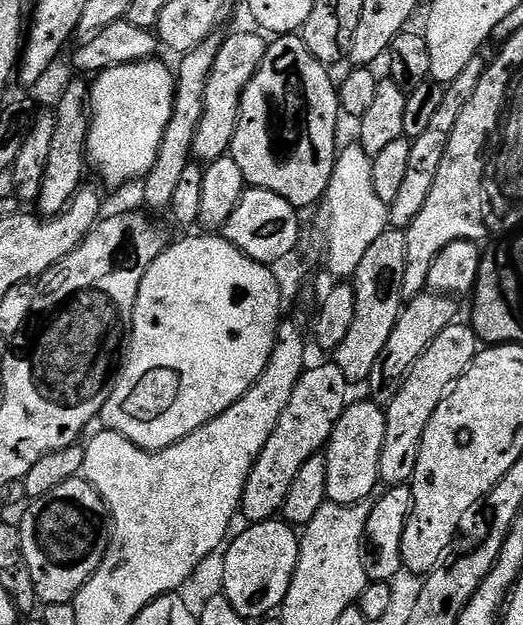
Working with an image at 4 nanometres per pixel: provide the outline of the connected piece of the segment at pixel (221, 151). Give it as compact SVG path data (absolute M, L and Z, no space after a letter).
M235 33L232 37L224 36L223 46L217 55L217 63L213 63L213 71L209 75L209 83L205 91L205 115L201 115L201 127L197 127L197 139L193 139L191 148L192 154L198 160L200 157L203 163L228 156L239 118L243 88L251 82L267 54L268 42L262 41L258 37L260 34L255 33Z

